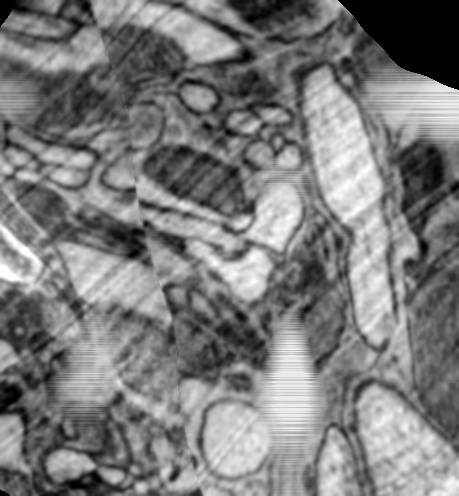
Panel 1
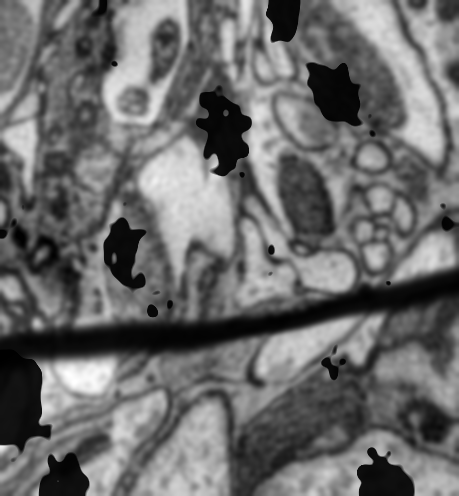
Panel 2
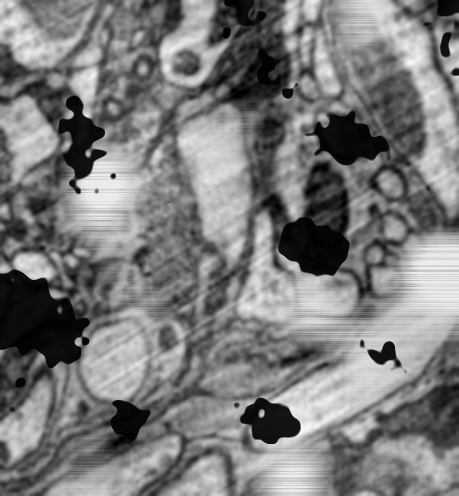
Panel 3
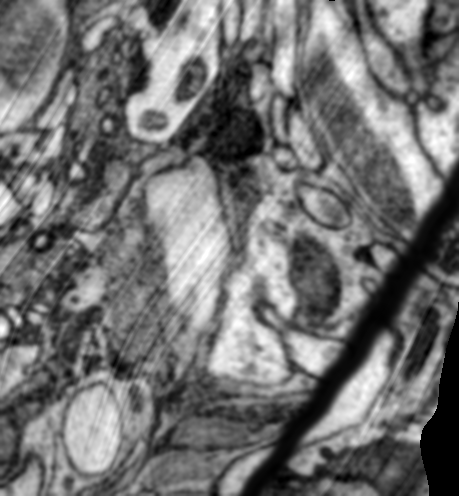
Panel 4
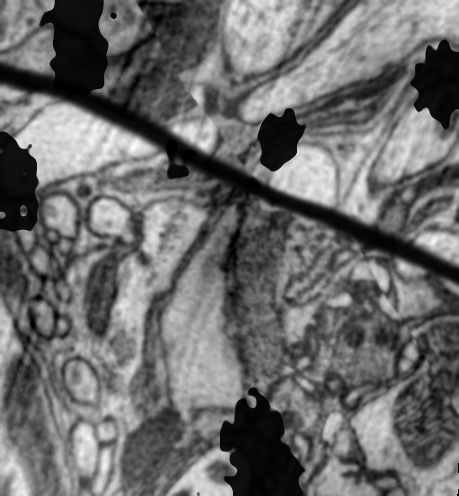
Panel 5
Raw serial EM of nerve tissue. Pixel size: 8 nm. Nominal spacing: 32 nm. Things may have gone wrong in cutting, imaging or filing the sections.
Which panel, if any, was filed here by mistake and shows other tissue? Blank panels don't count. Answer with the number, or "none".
none

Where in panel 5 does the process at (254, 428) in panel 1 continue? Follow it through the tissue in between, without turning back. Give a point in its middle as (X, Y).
(302, 183)

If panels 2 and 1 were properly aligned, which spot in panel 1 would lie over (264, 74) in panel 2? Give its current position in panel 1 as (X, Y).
(79, 181)

